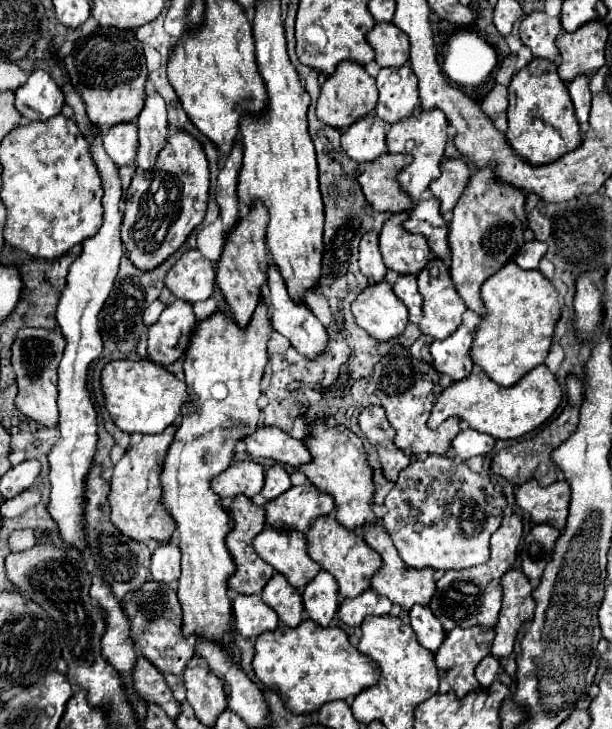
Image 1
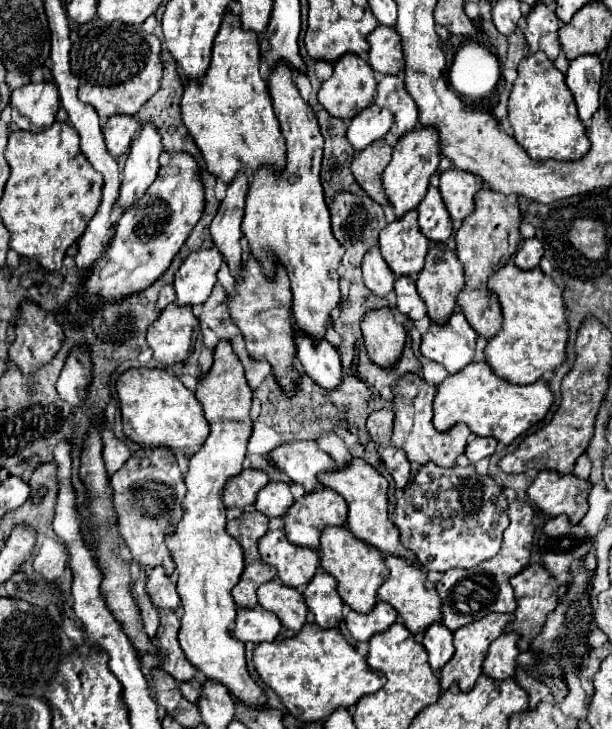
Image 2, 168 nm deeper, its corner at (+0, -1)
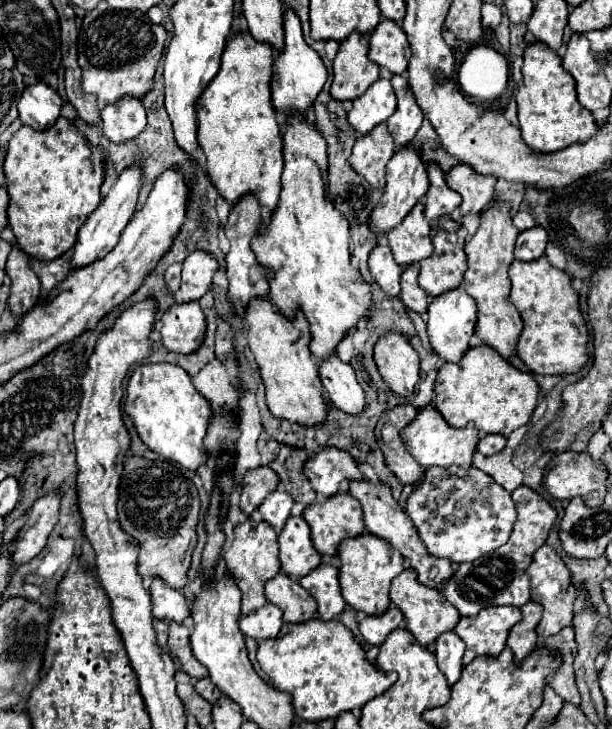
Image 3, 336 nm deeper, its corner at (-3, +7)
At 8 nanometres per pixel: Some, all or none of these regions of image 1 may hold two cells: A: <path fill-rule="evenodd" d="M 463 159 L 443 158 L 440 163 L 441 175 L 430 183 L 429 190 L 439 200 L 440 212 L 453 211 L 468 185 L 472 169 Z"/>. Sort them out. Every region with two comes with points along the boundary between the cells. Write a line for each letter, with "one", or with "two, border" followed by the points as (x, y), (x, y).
A: one

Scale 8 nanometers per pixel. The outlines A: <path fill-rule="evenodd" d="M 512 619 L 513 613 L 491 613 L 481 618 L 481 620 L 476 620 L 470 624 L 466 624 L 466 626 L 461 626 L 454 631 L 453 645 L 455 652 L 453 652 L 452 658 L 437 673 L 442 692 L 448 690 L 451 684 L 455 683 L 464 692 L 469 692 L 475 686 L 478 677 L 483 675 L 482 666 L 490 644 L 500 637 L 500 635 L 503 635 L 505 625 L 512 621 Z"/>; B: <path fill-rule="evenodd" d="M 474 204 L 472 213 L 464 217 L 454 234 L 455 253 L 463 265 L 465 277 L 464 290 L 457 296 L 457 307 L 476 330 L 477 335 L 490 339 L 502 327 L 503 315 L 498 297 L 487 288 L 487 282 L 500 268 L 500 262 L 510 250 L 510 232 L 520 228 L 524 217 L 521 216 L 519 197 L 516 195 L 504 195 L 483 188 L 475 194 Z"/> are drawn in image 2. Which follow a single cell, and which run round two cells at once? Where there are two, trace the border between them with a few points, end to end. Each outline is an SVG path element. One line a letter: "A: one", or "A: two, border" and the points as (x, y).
A: one
B: one

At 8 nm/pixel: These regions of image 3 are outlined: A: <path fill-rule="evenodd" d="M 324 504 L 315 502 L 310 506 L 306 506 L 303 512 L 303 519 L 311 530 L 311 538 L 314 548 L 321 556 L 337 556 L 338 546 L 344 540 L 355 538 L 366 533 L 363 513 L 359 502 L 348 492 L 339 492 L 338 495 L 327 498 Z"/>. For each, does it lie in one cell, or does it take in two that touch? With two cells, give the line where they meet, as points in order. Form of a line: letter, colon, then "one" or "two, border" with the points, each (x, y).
A: one

